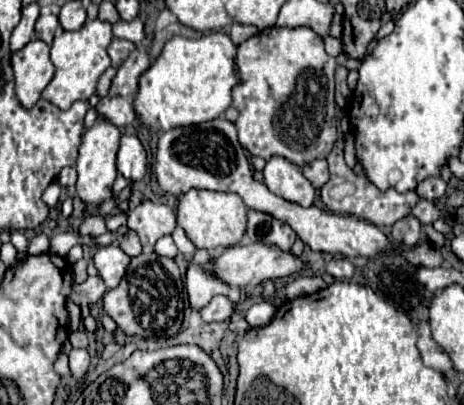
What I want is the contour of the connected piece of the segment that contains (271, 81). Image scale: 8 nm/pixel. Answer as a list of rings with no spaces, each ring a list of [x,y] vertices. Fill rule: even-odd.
[[[267,28],[251,36],[247,42],[237,48],[237,70],[241,82],[233,88],[233,106],[239,110],[239,118],[235,122],[239,132],[239,142],[249,150],[251,156],[261,156],[265,160],[273,156],[287,158],[297,166],[305,166],[311,160],[325,158],[337,140],[335,126],[335,100],[333,100],[333,74],[335,74],[335,58],[329,56],[323,48],[323,38],[317,36],[311,28]]]

